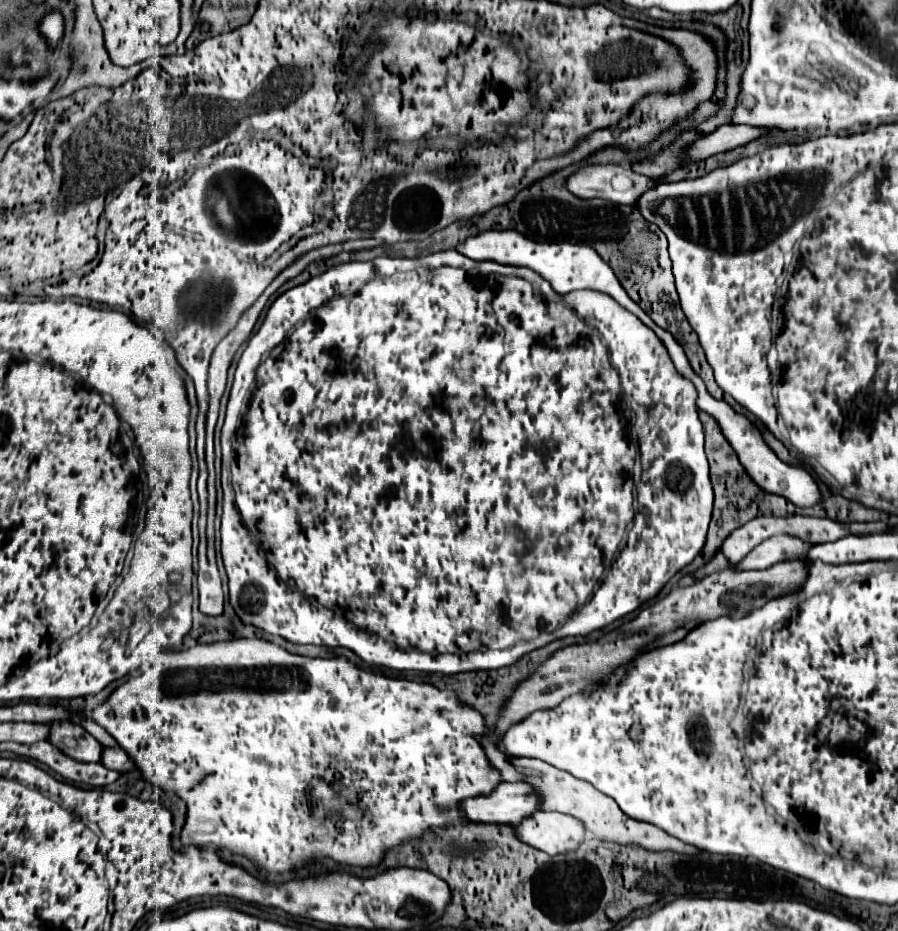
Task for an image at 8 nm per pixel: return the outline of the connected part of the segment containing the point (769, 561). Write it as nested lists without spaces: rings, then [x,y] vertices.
[[[773,536],[765,540],[761,546],[753,548],[739,564],[733,566],[737,572],[745,570],[767,570],[777,562],[793,560],[793,556],[799,556],[801,552],[807,552],[811,548],[809,542],[797,540],[793,536]]]

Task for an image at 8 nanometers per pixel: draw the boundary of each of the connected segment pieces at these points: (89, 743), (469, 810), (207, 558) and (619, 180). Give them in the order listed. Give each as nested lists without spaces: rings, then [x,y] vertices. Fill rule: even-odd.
[[[51,722],[51,744],[73,760],[101,764],[103,746],[73,722]]]
[[[525,782],[501,784],[489,796],[463,800],[457,810],[467,822],[497,822],[517,826],[525,816],[537,812],[537,796]]]
[[[211,542],[203,544],[199,550],[197,588],[199,588],[199,610],[207,616],[221,616],[223,614],[223,588],[221,588],[221,578],[215,564]]]
[[[613,164],[583,166],[567,178],[569,192],[577,198],[603,198],[617,204],[633,204],[645,190],[655,186],[647,176]]]

